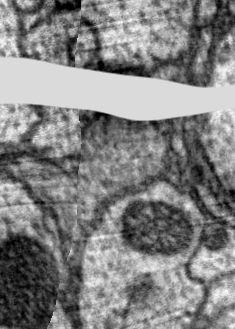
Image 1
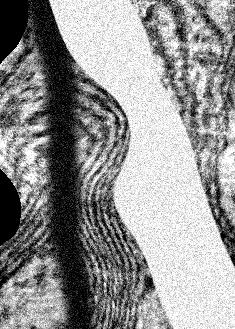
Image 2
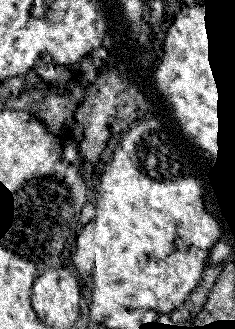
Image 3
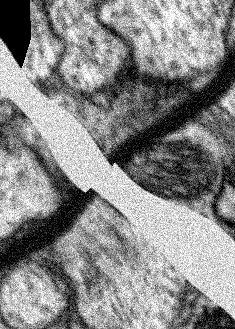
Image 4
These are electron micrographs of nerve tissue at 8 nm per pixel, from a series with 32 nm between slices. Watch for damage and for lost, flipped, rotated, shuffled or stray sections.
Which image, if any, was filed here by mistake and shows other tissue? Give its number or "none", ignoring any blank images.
2

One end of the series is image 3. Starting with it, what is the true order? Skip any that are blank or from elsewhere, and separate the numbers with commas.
3, 1, 4

